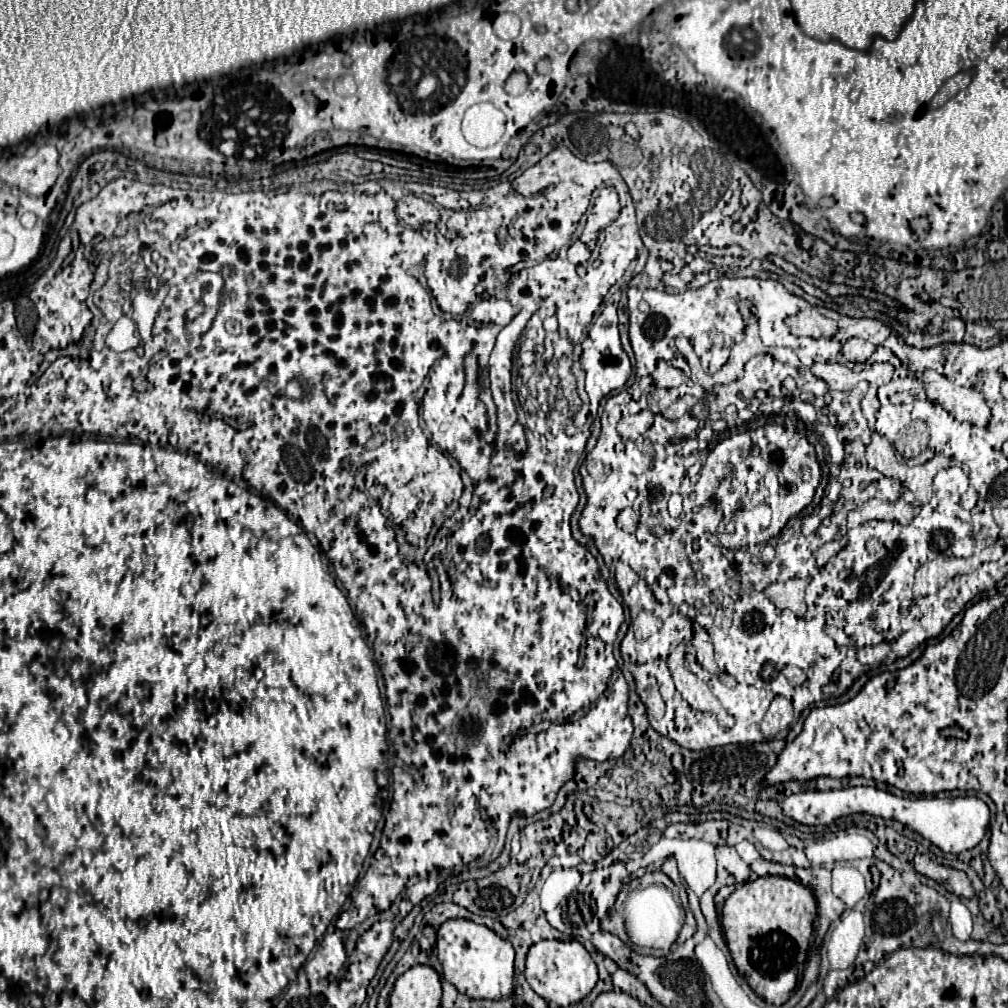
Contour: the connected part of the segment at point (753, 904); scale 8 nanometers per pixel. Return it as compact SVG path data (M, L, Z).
M763 876L755 882L745 882L725 900L721 924L731 958L739 976L743 976L751 990L767 1004L781 1006L793 994L807 964L815 914L817 902L811 890L785 876Z

